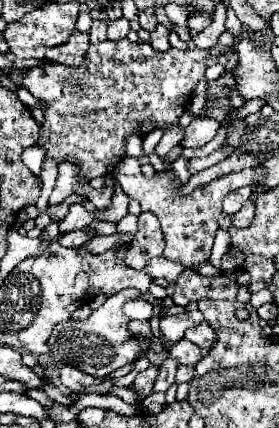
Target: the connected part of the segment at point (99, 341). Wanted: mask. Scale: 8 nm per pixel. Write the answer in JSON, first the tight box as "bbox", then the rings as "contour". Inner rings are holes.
{"bbox":[47,290,151,378],"contour":[[[125,290],[125,292],[113,294],[105,300],[103,306],[93,310],[85,320],[69,318],[69,320],[63,320],[61,324],[55,324],[51,338],[47,340],[53,358],[57,358],[63,364],[75,366],[95,378],[107,376],[109,372],[137,360],[147,348],[151,348],[151,344],[147,344],[147,340],[143,340],[143,338],[129,334],[129,330],[127,330],[129,318],[123,314],[121,308],[131,298],[137,298],[135,290]]]}

